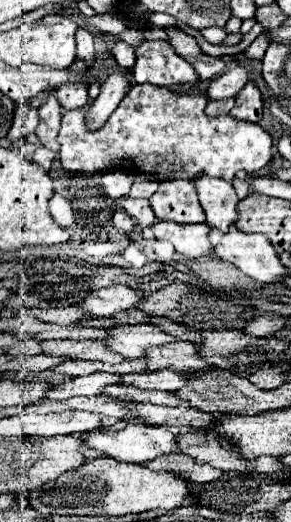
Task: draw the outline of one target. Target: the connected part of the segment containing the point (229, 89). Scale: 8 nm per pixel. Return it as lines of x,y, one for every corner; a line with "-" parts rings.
232,65
228,71
224,71
220,77
212,79
208,87
208,99
210,101
220,101
220,99
230,99
236,97
236,93
248,83
248,73
242,65

